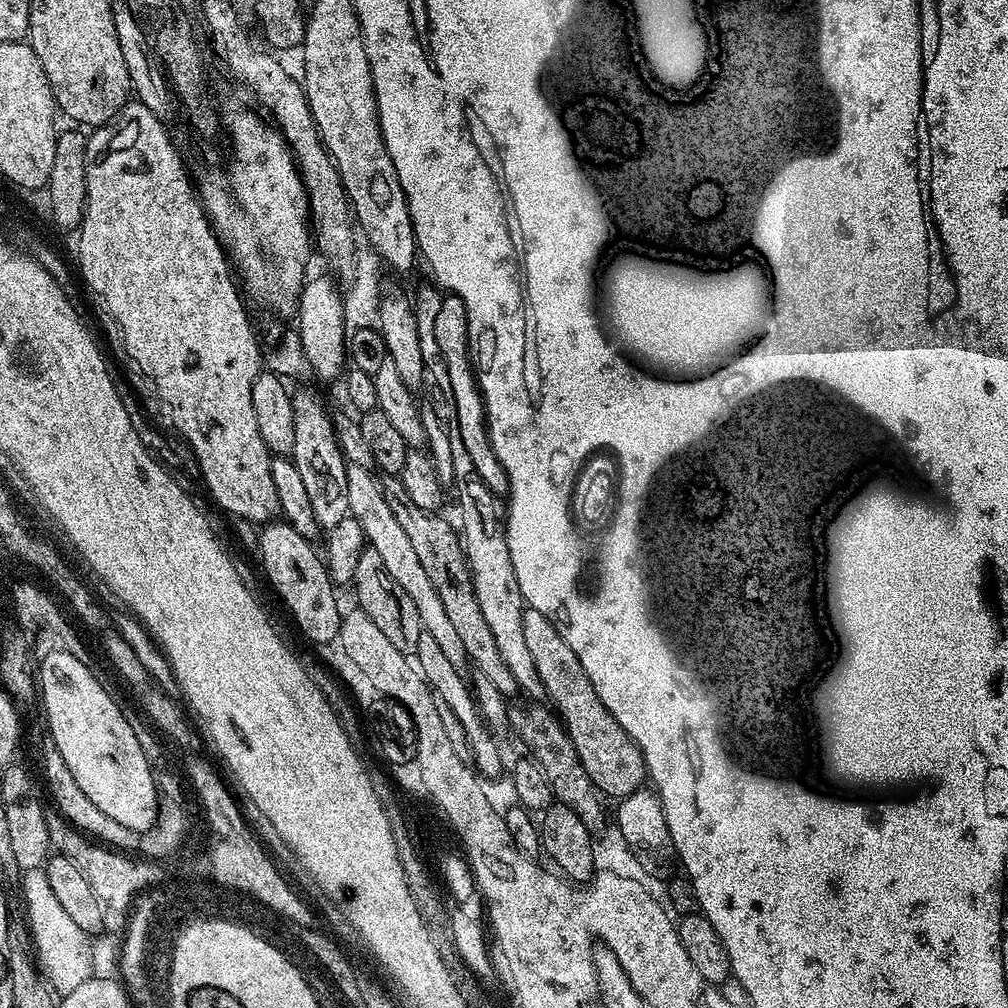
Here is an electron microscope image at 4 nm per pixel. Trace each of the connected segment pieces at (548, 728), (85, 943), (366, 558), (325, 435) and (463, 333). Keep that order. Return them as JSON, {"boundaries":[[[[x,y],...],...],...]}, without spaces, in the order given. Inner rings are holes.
{"boundaries":[[[[523,702],[515,707],[513,705],[509,709],[509,722],[515,737],[518,736],[523,744],[531,751],[531,757],[536,761],[536,764],[544,772],[544,777],[547,779],[548,785],[551,786],[553,797],[557,803],[562,803],[566,807],[572,809],[574,814],[578,814],[583,826],[591,833],[594,838],[600,838],[606,830],[606,814],[600,802],[601,797],[596,785],[586,774],[585,767],[581,764],[581,759],[578,758],[577,751],[574,750],[573,744],[569,740],[569,736],[561,721],[545,706],[538,702]]],[[[36,874],[23,881],[23,890],[24,900],[28,903],[28,920],[32,923],[32,940],[36,943],[34,954],[36,958],[40,958],[38,964],[43,975],[53,985],[65,984],[64,986],[81,984],[92,979],[94,969],[89,933],[78,930],[77,924],[66,915],[62,902],[58,902],[54,890],[50,890],[50,882],[46,882],[44,875]]],[[[371,546],[365,547],[358,558],[351,587],[356,588],[355,603],[368,615],[370,622],[374,622],[374,626],[386,634],[387,640],[402,653],[415,653],[422,631],[418,610],[414,602],[410,602],[410,594],[406,594],[406,590],[402,590],[402,586],[398,586],[398,582],[387,573],[382,556]]],[[[297,395],[293,399],[293,412],[296,419],[294,426],[294,446],[290,459],[298,466],[298,474],[302,483],[306,486],[306,494],[310,497],[310,510],[314,510],[314,518],[320,524],[321,529],[327,530],[338,526],[344,516],[349,515],[347,502],[347,463],[346,457],[340,447],[337,434],[332,428],[332,417],[312,396]]],[[[445,295],[442,307],[434,318],[434,344],[435,351],[438,350],[446,372],[446,386],[452,398],[454,430],[461,435],[465,449],[478,476],[482,478],[486,486],[490,487],[492,493],[499,497],[505,497],[510,491],[509,475],[506,474],[501,460],[493,450],[492,441],[488,432],[488,412],[485,410],[484,396],[480,392],[477,373],[472,366],[469,354],[469,324],[466,314],[465,303],[457,296]]]]}

